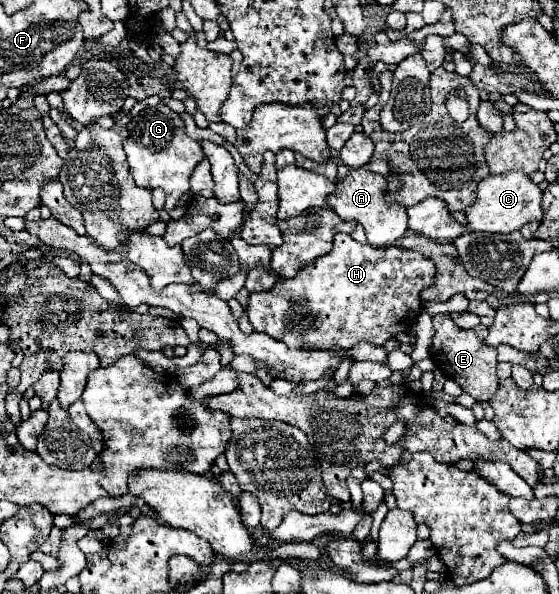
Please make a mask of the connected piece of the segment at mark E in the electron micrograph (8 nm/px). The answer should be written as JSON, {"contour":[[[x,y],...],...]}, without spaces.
{"contour":[[[443,313],[443,315],[435,315],[433,317],[433,325],[435,325],[435,337],[433,337],[433,349],[431,349],[431,359],[433,363],[453,381],[457,381],[465,393],[469,393],[473,399],[477,401],[489,401],[495,391],[499,391],[499,379],[495,375],[495,367],[497,367],[497,351],[489,345],[483,343],[483,339],[487,337],[487,327],[485,325],[477,325],[473,329],[457,329],[457,325],[453,323],[453,319]]]}

